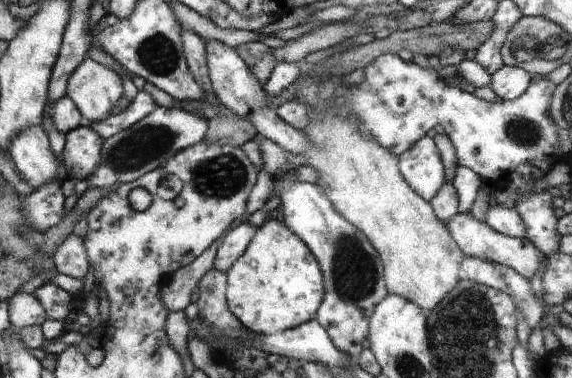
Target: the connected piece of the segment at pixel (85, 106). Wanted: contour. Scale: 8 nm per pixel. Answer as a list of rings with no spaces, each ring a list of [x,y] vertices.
[[[87,58],[69,76],[66,94],[78,106],[85,122],[101,122],[111,116],[121,98],[121,80],[106,66]]]

